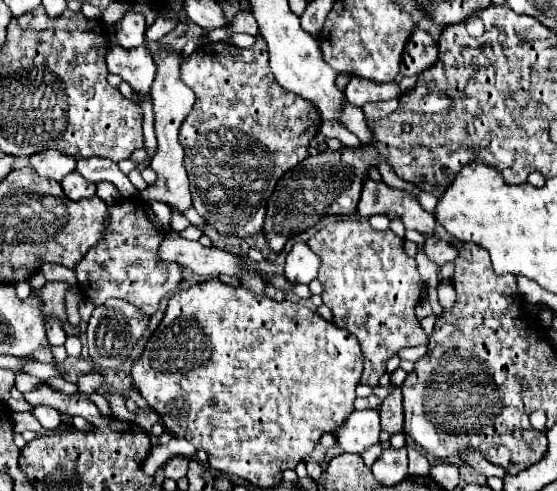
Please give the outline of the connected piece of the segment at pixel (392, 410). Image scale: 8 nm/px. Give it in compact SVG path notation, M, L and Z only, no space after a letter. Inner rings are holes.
M392 387L390 395L380 405L382 431L394 435L402 433L404 427L404 411L402 411L402 387Z

